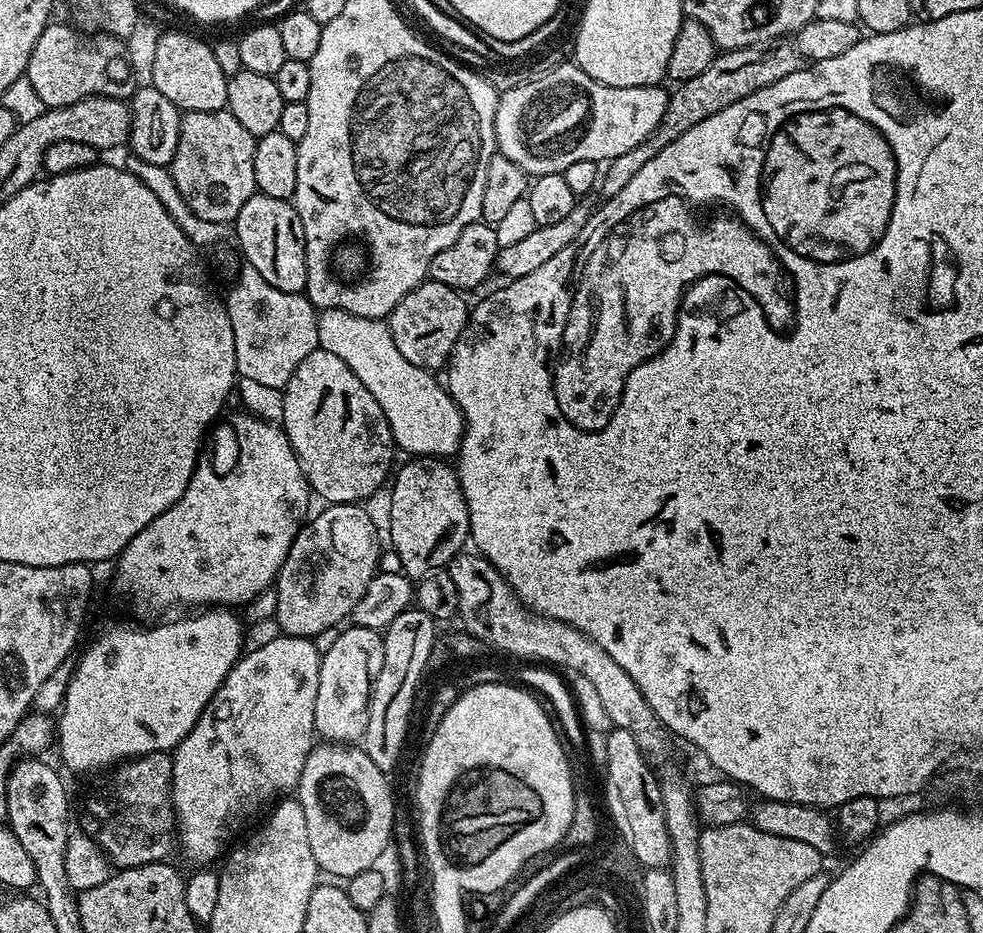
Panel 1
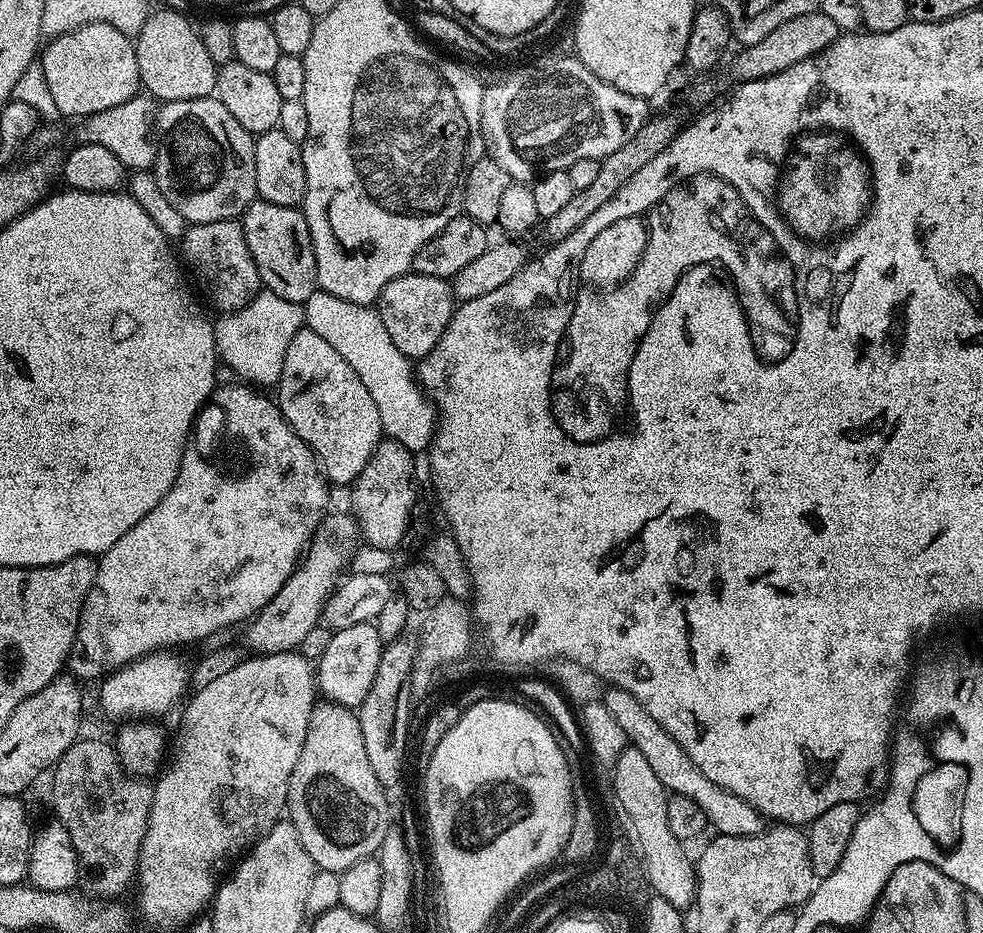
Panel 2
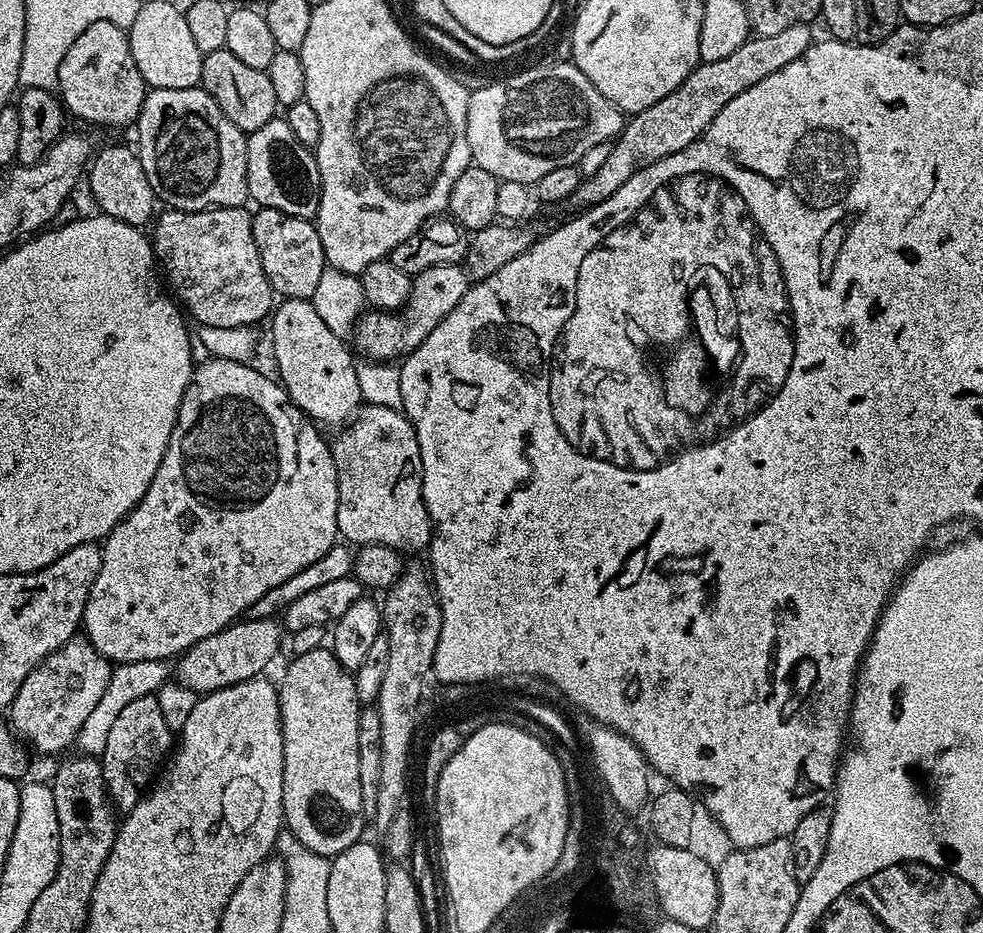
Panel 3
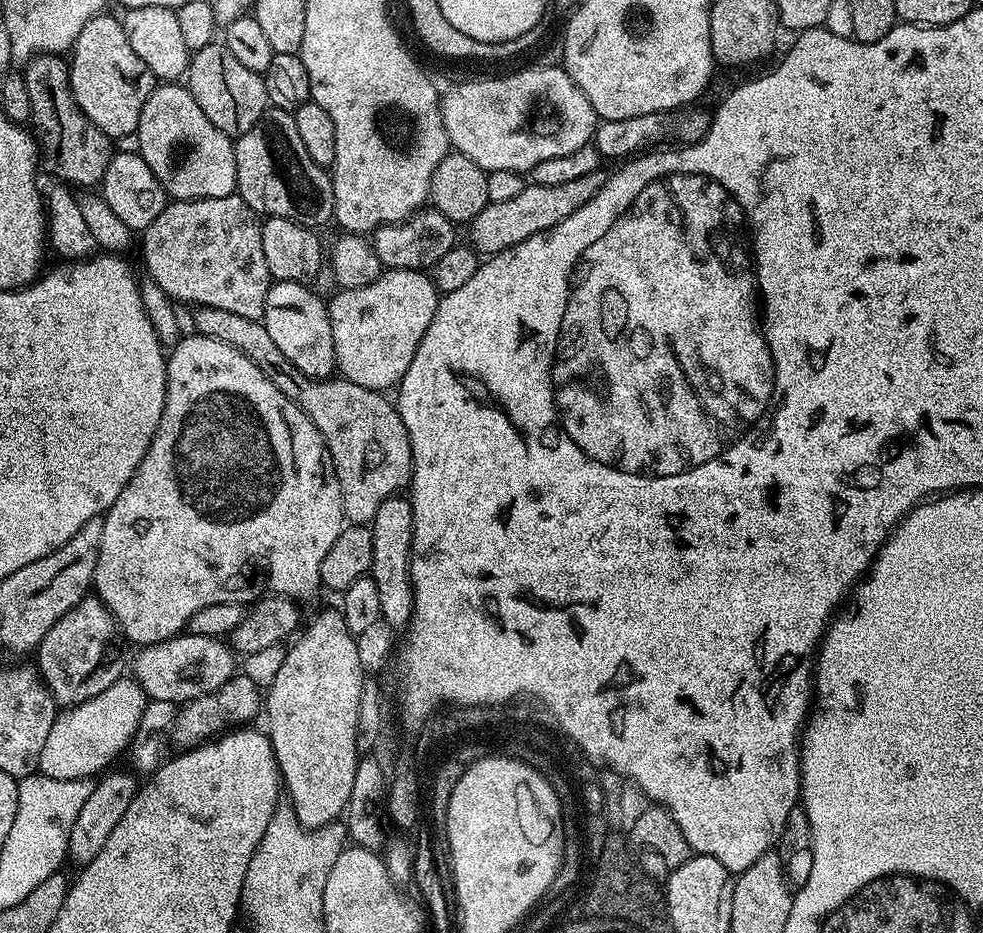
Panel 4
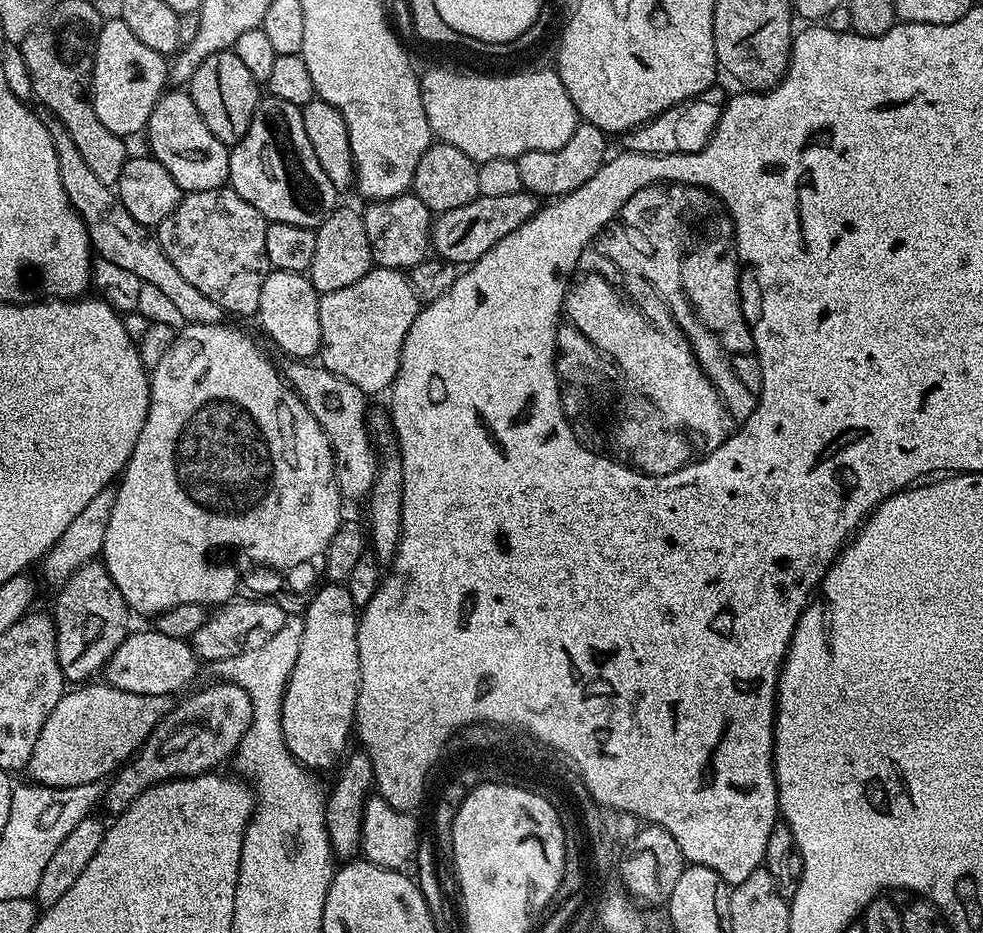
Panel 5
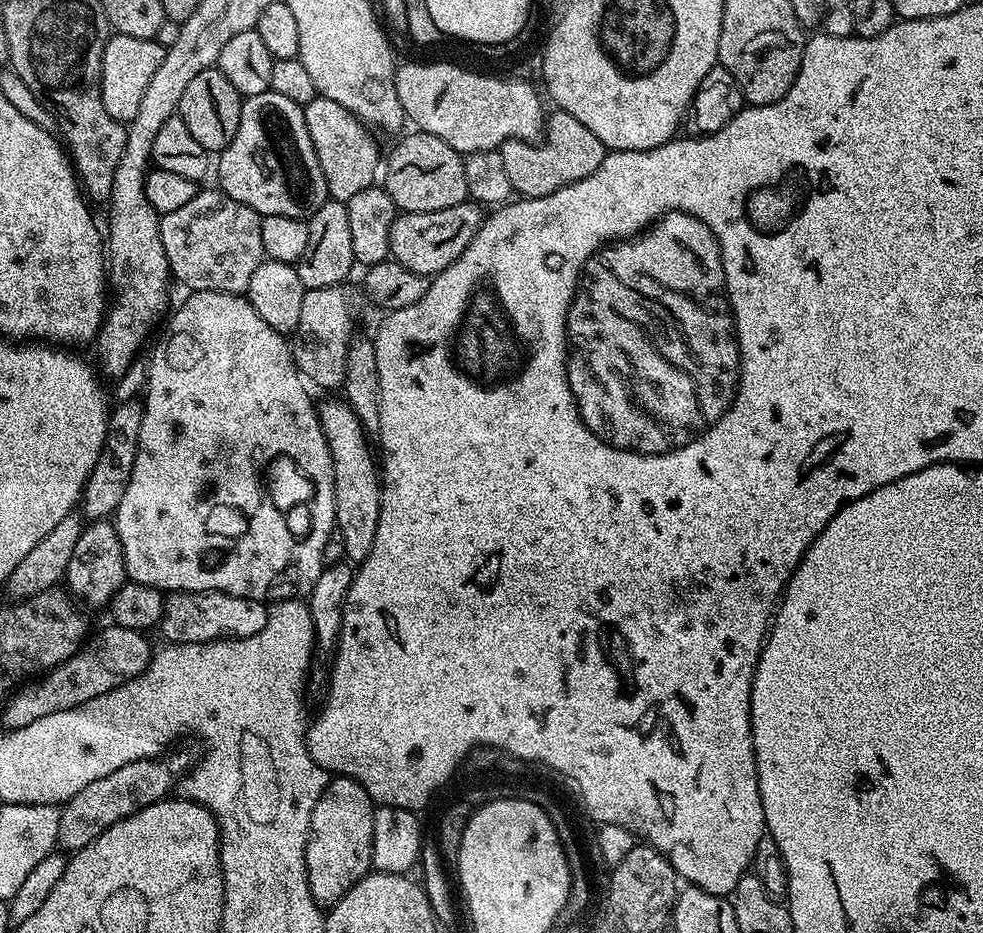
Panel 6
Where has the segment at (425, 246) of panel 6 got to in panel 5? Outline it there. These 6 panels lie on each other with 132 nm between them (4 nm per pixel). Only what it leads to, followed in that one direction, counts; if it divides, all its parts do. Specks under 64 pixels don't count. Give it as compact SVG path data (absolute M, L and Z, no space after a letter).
M522 190L518 194L506 194L499 198L486 198L479 195L454 210L439 213L432 221L430 248L439 259L449 260L457 266L473 264L486 250L490 250L506 234L510 234L532 217L542 206L541 201L531 192Z

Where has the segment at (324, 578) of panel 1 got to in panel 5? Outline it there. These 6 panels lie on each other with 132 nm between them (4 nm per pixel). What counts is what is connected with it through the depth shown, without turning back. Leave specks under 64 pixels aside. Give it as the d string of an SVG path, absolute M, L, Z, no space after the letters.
M157 630L151 632L129 631L128 637L110 654L102 669L107 687L130 694L171 697L171 692L184 688L196 676L198 657L187 639L167 637Z

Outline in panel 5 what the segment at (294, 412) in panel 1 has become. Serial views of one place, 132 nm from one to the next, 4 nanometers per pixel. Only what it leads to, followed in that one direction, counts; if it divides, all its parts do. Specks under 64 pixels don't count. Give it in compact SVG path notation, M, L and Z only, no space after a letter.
M272 270L262 284L258 321L285 357L312 358L320 351L319 305L320 296L305 273Z

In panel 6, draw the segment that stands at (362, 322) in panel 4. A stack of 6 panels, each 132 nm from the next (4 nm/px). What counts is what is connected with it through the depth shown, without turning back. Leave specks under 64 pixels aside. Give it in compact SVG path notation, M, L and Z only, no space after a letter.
M343 287L335 288L309 288L302 298L302 314L298 317L298 326L291 341L292 359L295 360L301 377L305 381L317 384L320 388L339 389L344 382L346 374L346 354L352 345L354 333L352 333L352 308L348 305L348 296Z

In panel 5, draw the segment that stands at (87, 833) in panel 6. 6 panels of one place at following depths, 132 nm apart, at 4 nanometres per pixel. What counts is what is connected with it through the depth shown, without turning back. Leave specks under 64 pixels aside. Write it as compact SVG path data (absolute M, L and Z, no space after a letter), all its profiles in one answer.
M215 683L186 697L177 708L175 705L148 735L139 751L107 781L108 793L105 796L103 793L102 804L104 802L112 814L124 812L145 790L156 784L180 780L183 776L200 776L203 772L219 769L223 760L233 759L236 747L246 730L250 730L254 706L250 694L246 694L242 686Z

